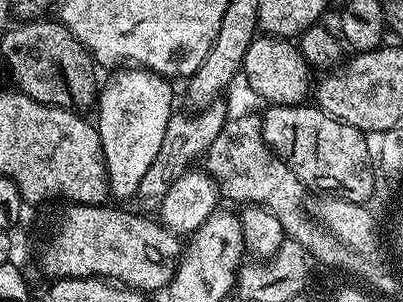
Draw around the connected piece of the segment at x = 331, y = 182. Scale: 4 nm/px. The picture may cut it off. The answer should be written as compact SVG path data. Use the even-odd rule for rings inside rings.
M273 104L264 107L261 112L261 129L263 141L267 147L287 164L289 170L304 185L319 185L322 188L335 188L341 190L344 200L364 198L371 190L371 176L364 167L363 144L351 128L331 123L331 116L326 116L323 111L314 106L302 104Z

